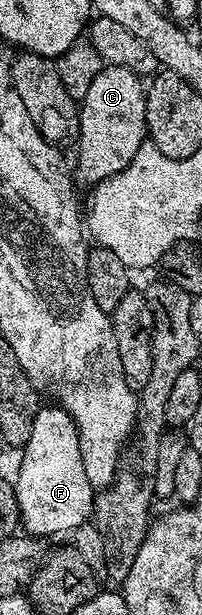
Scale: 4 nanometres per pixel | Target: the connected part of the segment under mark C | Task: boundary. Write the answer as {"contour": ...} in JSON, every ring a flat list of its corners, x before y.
{"contour":[[107,65,97,75,97,79,93,79,89,92,84,95,79,105,79,119,81,128,77,138,77,144,79,144,77,177,80,182,83,180,87,187,94,187,99,182,107,181,113,175,125,171,125,167,129,167,129,163,135,158,148,136,147,91,144,78,132,69,126,69,120,65]]}

